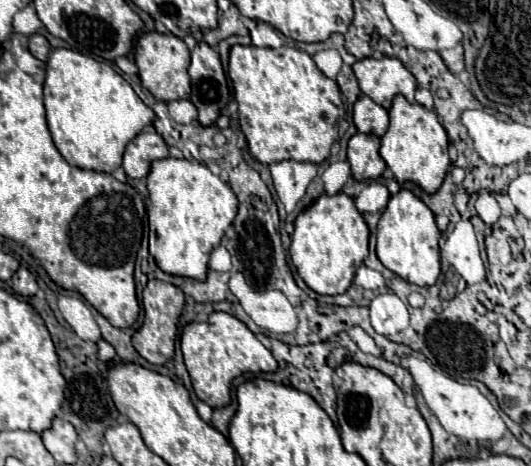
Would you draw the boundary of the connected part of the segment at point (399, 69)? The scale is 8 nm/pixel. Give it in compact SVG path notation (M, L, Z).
M365 57L353 63L353 73L359 81L363 95L371 97L377 105L389 109L391 101L397 93L403 93L407 101L415 101L417 81L413 73L397 59L397 57Z

